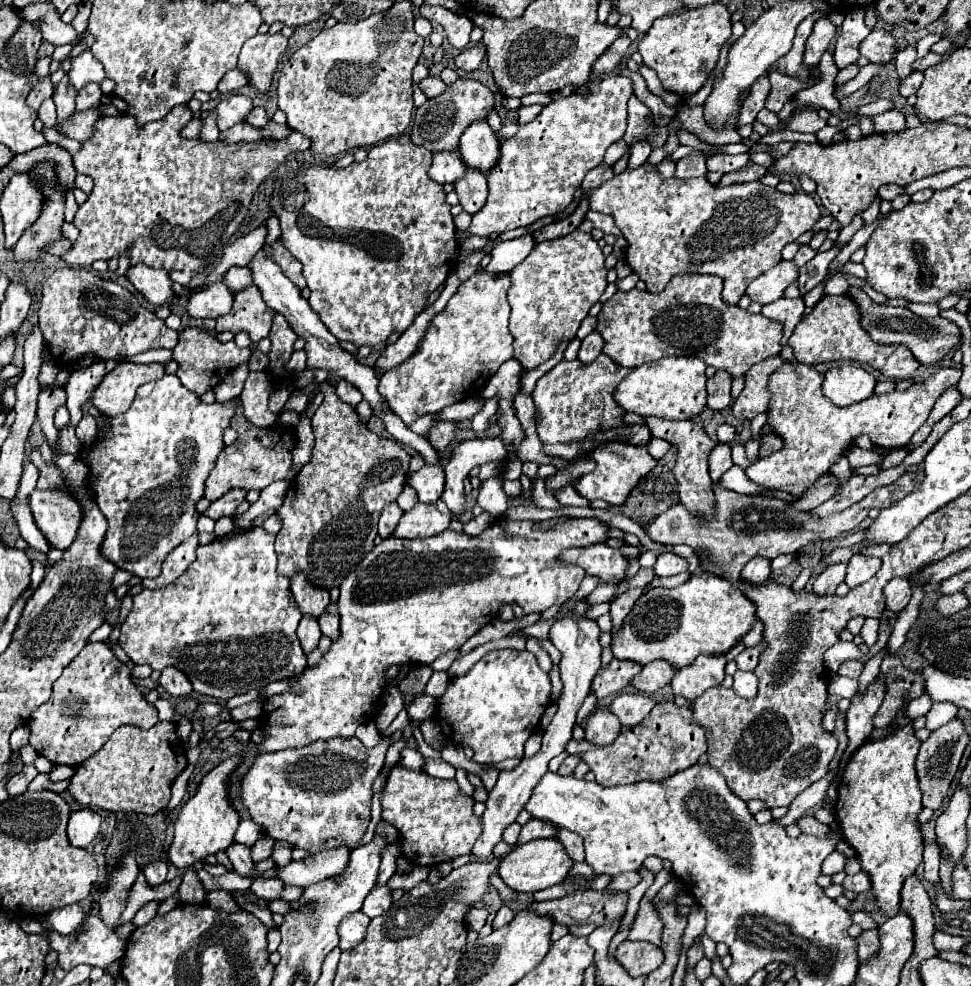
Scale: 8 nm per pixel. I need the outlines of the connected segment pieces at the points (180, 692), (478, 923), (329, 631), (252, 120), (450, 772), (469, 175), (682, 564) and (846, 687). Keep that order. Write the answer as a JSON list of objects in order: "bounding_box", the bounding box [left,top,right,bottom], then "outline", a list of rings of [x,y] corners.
[{"bounding_box":[159,666,191,698],"outline":[[[173,666],[165,668],[161,672],[161,678],[159,678],[161,686],[165,688],[165,692],[171,696],[171,698],[185,698],[191,694],[191,682],[185,678],[185,674]]]},{"bounding_box":[467,908,487,932],"outline":[[[471,908],[469,912],[467,912],[467,926],[469,928],[473,928],[475,932],[479,932],[483,926],[485,926],[485,922],[487,922],[487,910],[479,910],[479,908]]]},{"bounding_box":[317,612,339,640],"outline":[[[325,612],[317,620],[321,626],[321,632],[325,636],[329,636],[331,640],[337,640],[337,636],[339,636],[339,614],[337,612]]]},{"bounding_box":[245,108,269,128],"outline":[[[253,108],[253,110],[245,116],[245,122],[249,122],[251,126],[261,128],[261,126],[265,126],[269,120],[267,120],[267,114],[265,114],[263,108]]]},{"bounding_box":[425,758,455,778],"outline":[[[425,758],[425,772],[429,776],[435,776],[435,778],[455,778],[455,768],[443,760],[431,760],[431,758]]]},{"bounding_box":[453,168,487,214],"outline":[[[467,168],[465,178],[461,178],[461,182],[453,182],[453,188],[455,188],[455,192],[459,196],[459,204],[463,206],[465,212],[475,214],[485,204],[487,178],[479,170]]]},{"bounding_box":[653,552,687,576],"outline":[[[663,552],[659,554],[655,566],[653,566],[653,572],[655,576],[675,576],[675,574],[681,574],[687,570],[687,562],[673,554],[673,552]]]},{"bounding_box":[827,676,858,700],"outline":[[[833,676],[827,686],[827,692],[851,700],[858,692],[858,681],[843,676]]]}]

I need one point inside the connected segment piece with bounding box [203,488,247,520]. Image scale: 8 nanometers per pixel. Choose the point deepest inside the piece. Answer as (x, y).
(225, 506)

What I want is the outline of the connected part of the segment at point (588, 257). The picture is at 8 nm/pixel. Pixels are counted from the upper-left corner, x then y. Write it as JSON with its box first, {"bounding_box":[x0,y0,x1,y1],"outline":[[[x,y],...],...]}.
{"bounding_box":[509,230,607,370],"outline":[[[573,230],[563,238],[535,244],[529,256],[509,272],[509,278],[509,330],[515,338],[515,358],[525,370],[533,370],[555,352],[561,340],[575,338],[581,320],[607,286],[607,268],[605,256],[591,234]]]}

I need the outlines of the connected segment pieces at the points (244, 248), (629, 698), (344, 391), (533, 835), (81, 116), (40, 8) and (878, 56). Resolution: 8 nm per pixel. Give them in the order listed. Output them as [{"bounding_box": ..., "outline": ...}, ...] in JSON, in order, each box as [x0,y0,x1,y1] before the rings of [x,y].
[{"bounding_box":[203,226,267,284],"outline":[[[261,226],[261,228],[251,230],[247,236],[235,240],[231,246],[227,246],[219,264],[215,266],[213,272],[207,274],[203,284],[213,284],[213,282],[223,280],[227,270],[233,266],[247,266],[249,260],[253,258],[253,252],[265,244],[265,236],[267,236],[267,228]]]},{"bounding_box":[611,694,655,726],"outline":[[[621,694],[611,702],[611,712],[619,718],[623,726],[639,724],[655,706],[655,700],[643,694]]]},{"bounding_box":[335,380,361,406],"outline":[[[343,380],[337,382],[335,392],[337,392],[337,396],[339,396],[341,400],[345,400],[345,404],[349,404],[349,406],[357,406],[357,404],[361,402],[361,392],[359,392],[355,386],[351,386],[351,384],[343,382]]]},{"bounding_box":[519,818,557,844],"outline":[[[531,818],[531,820],[521,828],[519,844],[525,844],[525,842],[537,840],[537,838],[557,838],[557,826],[551,824],[551,822],[543,822],[543,820]]]},{"bounding_box":[53,110,99,142],"outline":[[[75,110],[73,118],[69,118],[69,122],[63,122],[61,128],[57,128],[57,126],[53,126],[53,128],[57,132],[63,132],[67,138],[75,138],[79,142],[85,142],[91,138],[97,118],[99,118],[97,110],[83,110],[83,112]]]},{"bounding_box":[17,4,77,46],"outline":[[[31,4],[27,8],[17,8],[17,12],[25,16],[25,22],[41,22],[39,26],[43,40],[51,42],[53,46],[71,44],[71,40],[75,40],[77,36],[71,24],[61,22],[59,12],[51,4]]]},{"bounding_box":[859,29,899,64],"outline":[[[875,29],[867,36],[865,42],[861,42],[859,50],[861,50],[861,56],[865,56],[869,62],[885,64],[897,54],[899,46],[890,32]]]}]

